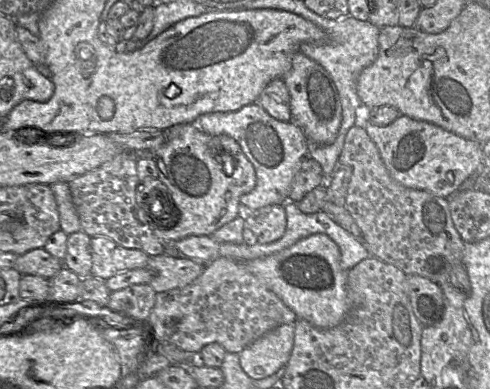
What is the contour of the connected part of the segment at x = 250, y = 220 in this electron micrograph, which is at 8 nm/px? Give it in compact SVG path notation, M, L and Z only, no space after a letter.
M269 205L250 211L245 224L256 236L257 243L270 244L281 239L287 228L284 205Z

